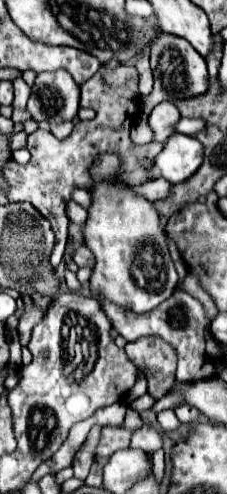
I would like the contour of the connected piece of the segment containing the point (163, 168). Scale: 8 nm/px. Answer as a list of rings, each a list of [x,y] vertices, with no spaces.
[[[174,133],[156,157],[156,167],[172,185],[186,181],[196,173],[204,157],[204,149],[196,137]]]

